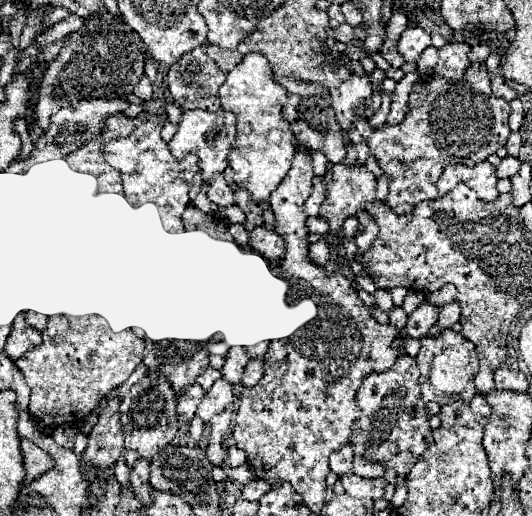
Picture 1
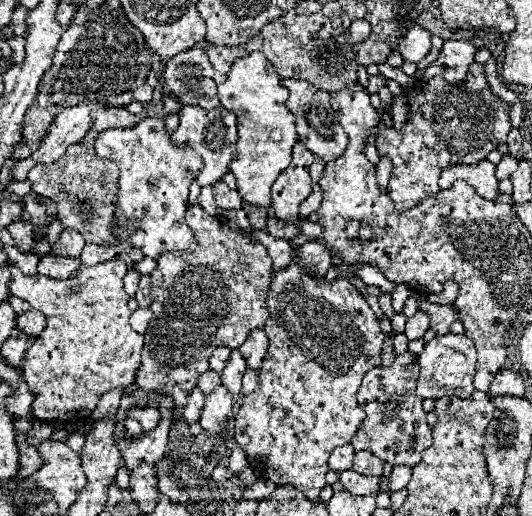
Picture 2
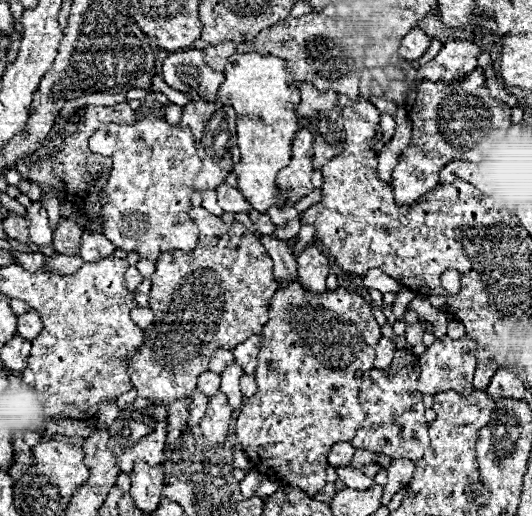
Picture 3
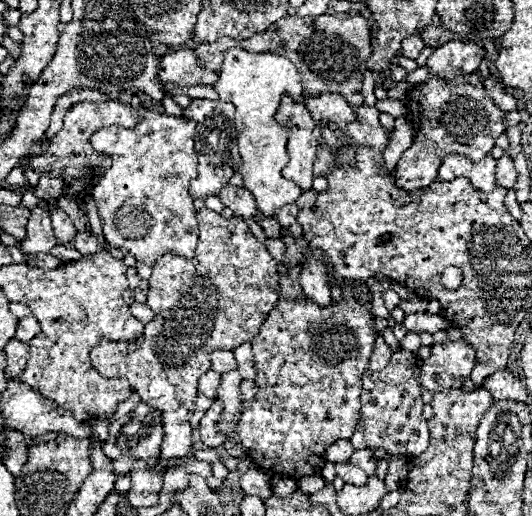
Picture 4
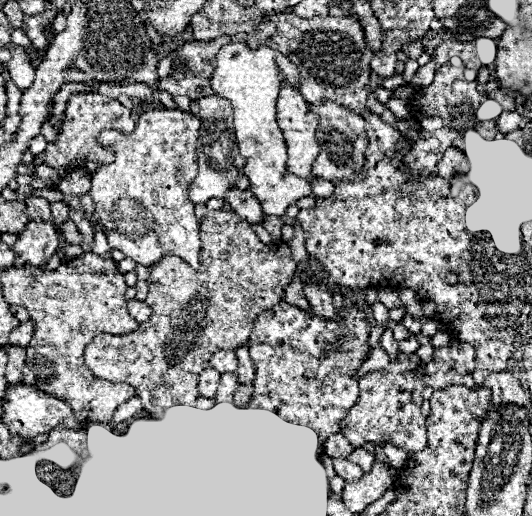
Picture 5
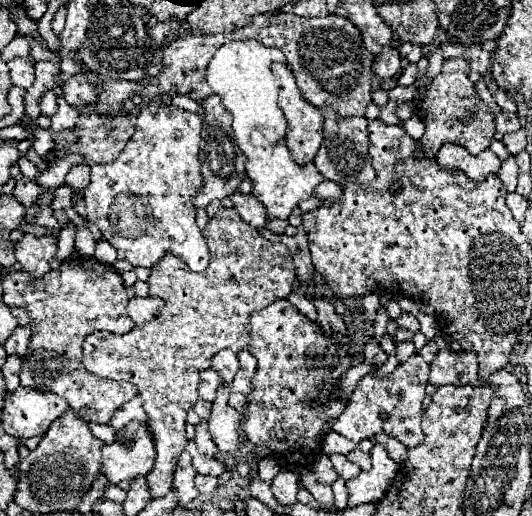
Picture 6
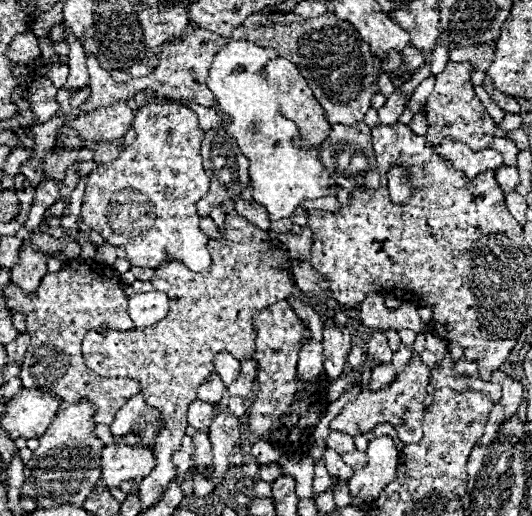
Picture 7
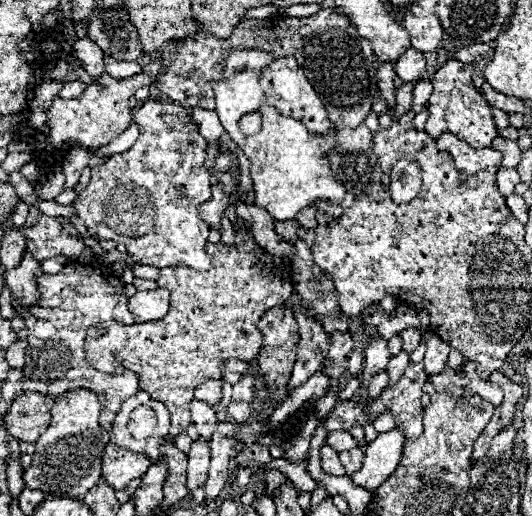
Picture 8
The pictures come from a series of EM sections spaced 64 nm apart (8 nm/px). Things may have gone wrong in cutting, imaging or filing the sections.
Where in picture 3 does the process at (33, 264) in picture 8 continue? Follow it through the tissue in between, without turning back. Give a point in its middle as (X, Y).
(41, 233)

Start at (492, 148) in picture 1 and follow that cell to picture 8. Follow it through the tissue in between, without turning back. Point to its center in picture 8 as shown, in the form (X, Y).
(456, 106)

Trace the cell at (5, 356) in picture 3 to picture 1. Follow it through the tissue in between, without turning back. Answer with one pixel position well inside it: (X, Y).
(23, 340)

